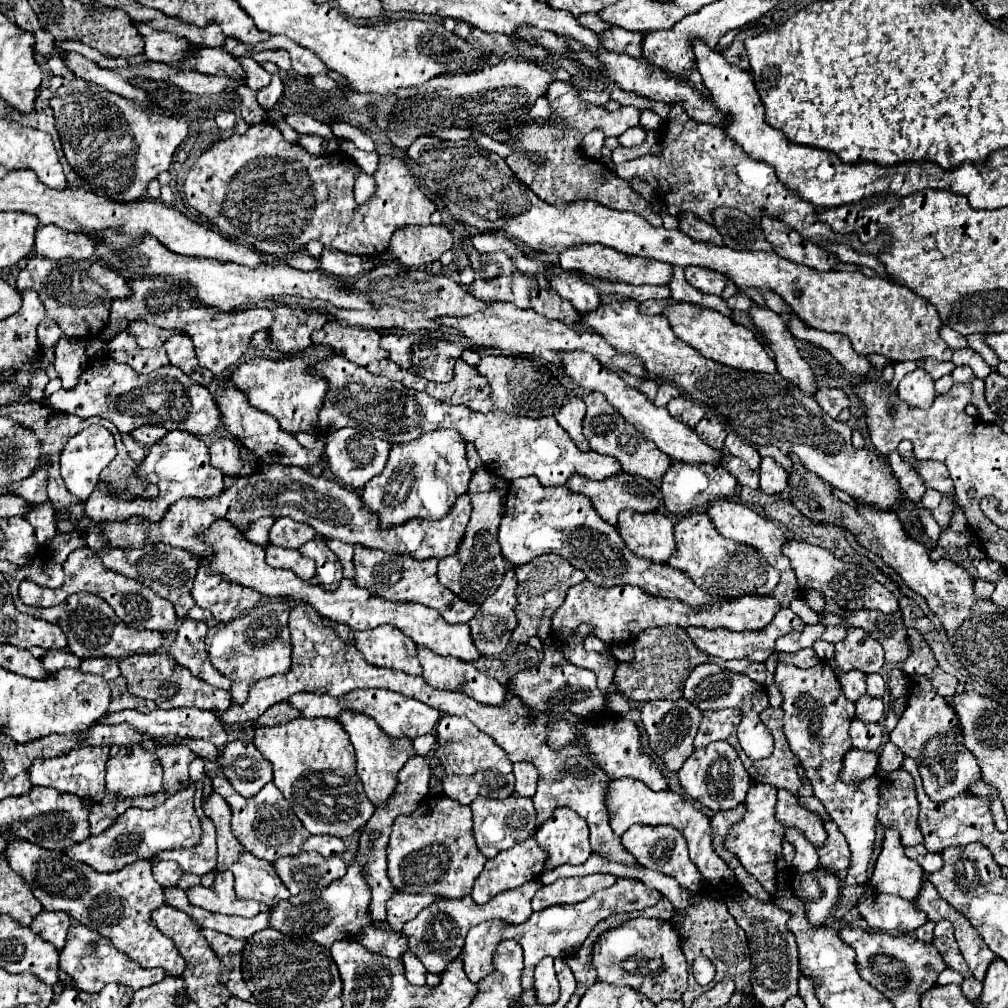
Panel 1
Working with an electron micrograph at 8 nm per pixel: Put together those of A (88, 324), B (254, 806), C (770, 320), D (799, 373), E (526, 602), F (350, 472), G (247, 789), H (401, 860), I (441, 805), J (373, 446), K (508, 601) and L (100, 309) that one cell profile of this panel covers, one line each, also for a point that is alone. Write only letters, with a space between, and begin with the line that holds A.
A L
B
C D
E
F J
G
H I
K

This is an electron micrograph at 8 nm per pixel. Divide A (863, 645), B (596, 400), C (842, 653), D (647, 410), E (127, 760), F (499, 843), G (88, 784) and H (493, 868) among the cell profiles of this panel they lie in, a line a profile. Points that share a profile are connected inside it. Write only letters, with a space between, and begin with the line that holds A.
A C
B
D
E
F
G
H

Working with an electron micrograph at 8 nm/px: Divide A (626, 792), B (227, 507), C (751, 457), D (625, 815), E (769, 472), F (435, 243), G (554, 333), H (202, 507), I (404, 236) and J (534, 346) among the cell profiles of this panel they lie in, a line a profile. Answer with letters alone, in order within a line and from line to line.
A D
B H
C
E
F I
G J

